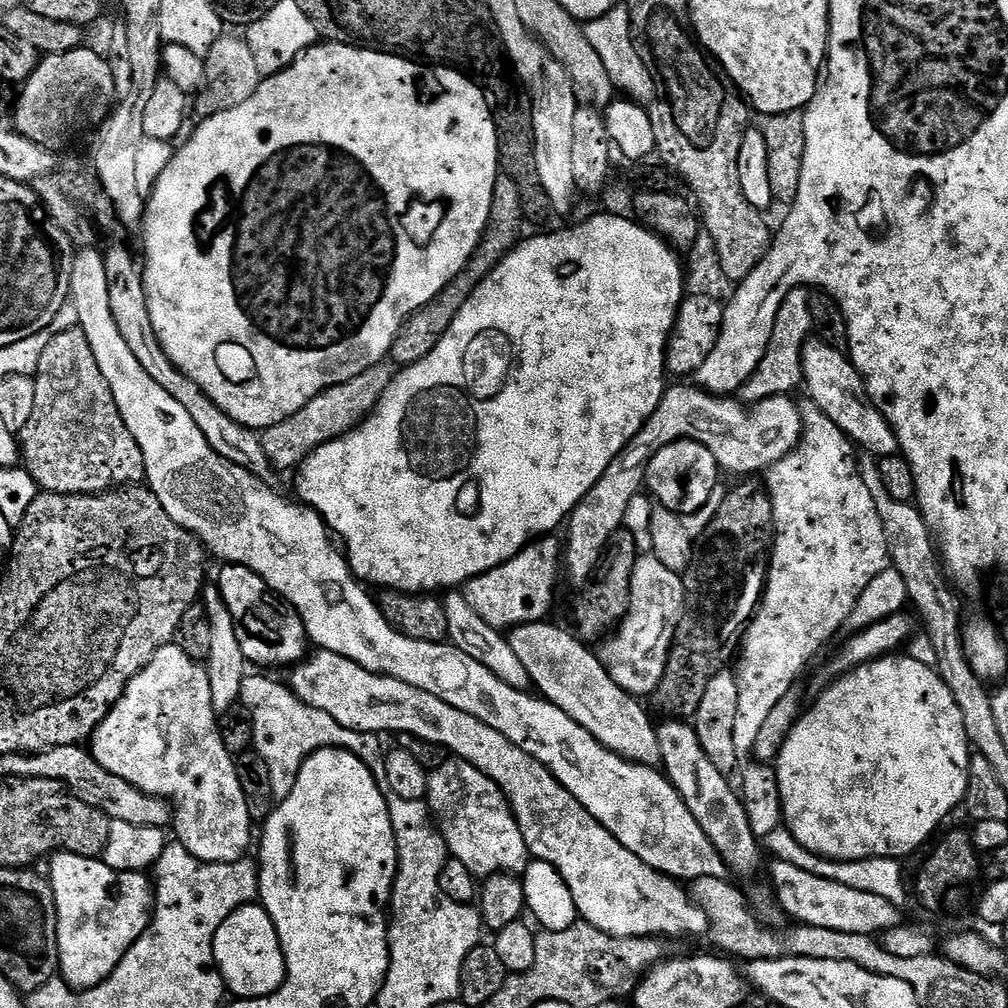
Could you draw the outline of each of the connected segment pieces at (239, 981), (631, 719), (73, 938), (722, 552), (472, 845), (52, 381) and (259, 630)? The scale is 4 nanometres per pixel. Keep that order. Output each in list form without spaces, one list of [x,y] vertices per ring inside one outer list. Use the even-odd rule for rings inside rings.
[[[259,902],[243,904],[230,914],[230,918],[226,918],[226,922],[222,922],[222,926],[218,926],[218,934],[214,938],[214,958],[225,989],[241,1000],[274,994],[284,985],[284,978],[288,974],[278,930],[268,911]]]
[[[537,622],[518,624],[507,633],[514,654],[518,654],[526,674],[530,674],[532,688],[543,699],[558,706],[570,718],[617,752],[625,760],[638,764],[659,765],[657,725],[652,724],[648,712],[637,697],[631,696],[604,668],[599,655],[591,652],[589,645],[581,640],[575,631],[567,632],[556,624]]]
[[[63,850],[51,857],[50,883],[56,899],[59,975],[69,988],[96,988],[148,929],[154,911],[154,884],[143,872],[119,872],[103,859]]]
[[[748,478],[737,488],[732,488],[724,496],[716,517],[695,537],[690,566],[682,573],[684,594],[692,613],[681,615],[671,637],[672,644],[668,665],[658,689],[658,697],[664,704],[673,708],[673,713],[684,718],[695,717],[698,702],[702,702],[702,694],[706,694],[706,686],[710,686],[710,678],[714,674],[725,671],[732,660],[736,647],[741,647],[748,626],[756,615],[756,609],[764,595],[764,585],[768,578],[770,553],[776,538],[776,519],[772,513],[772,498],[763,483],[756,478]]]
[[[450,758],[440,768],[435,769],[428,777],[426,803],[440,833],[448,843],[449,853],[455,860],[462,862],[462,866],[466,866],[466,870],[470,870],[473,876],[487,878],[495,872],[520,874],[528,867],[530,853],[526,838],[516,821],[516,815],[512,813],[512,807],[508,805],[504,791],[469,760]]]
[[[80,327],[68,328],[65,332],[55,333],[49,339],[46,350],[42,350],[42,358],[36,367],[34,379],[36,382],[34,414],[30,414],[30,422],[26,422],[26,426],[18,433],[18,443],[22,453],[23,467],[32,476],[40,490],[57,492],[58,494],[70,494],[71,496],[91,496],[93,494],[103,494],[121,486],[136,486],[145,479],[142,450],[138,446],[134,434],[130,434],[130,430],[126,430],[126,422],[122,422],[122,414],[118,410],[118,402],[114,402],[114,394],[110,390],[106,378],[102,378],[102,370],[98,370],[98,358],[94,358],[94,350],[90,350],[90,342],[86,342],[86,334]]]
[[[224,566],[220,572],[218,587],[238,630],[238,642],[242,642],[242,654],[249,665],[295,665],[305,659],[310,648],[308,632],[298,626],[296,611],[286,600],[280,599],[256,572],[239,566]]]

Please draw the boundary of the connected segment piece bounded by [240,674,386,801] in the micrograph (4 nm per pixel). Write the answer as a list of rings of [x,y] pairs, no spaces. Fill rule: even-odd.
[[[245,675],[240,691],[240,704],[252,715],[255,751],[270,766],[270,786],[274,790],[277,801],[285,800],[294,790],[294,782],[298,778],[300,768],[310,754],[320,748],[344,748],[366,762],[366,766],[377,778],[383,777],[385,749],[380,749],[381,737],[375,732],[359,732],[342,726],[342,722],[334,722],[330,714],[310,706],[292,693],[287,683],[279,684],[268,676]]]

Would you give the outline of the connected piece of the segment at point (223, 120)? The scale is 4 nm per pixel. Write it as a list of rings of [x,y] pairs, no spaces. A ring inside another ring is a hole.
[[[317,42],[312,47],[305,49],[288,68],[282,69],[281,72],[273,76],[263,77],[258,90],[254,94],[250,94],[250,98],[246,98],[246,102],[242,102],[242,106],[234,106],[234,110],[222,110],[213,116],[203,117],[199,121],[200,125],[193,130],[192,137],[181,148],[177,147],[173,151],[170,166],[166,166],[166,170],[162,170],[158,182],[152,188],[152,195],[147,197],[142,221],[145,256],[145,260],[142,260],[142,271],[150,306],[150,318],[154,322],[154,332],[158,334],[170,360],[189,376],[226,415],[234,418],[242,426],[257,430],[278,426],[278,422],[286,422],[286,418],[290,418],[290,414],[298,414],[298,410],[302,410],[302,406],[306,406],[306,402],[310,402],[310,398],[322,394],[322,390],[346,382],[350,378],[370,370],[376,364],[385,363],[386,357],[392,351],[394,338],[400,327],[404,325],[404,321],[422,306],[430,303],[464,269],[466,262],[480,244],[480,240],[484,236],[484,227],[490,218],[490,206],[494,198],[494,186],[500,168],[494,108],[485,89],[474,82],[468,87],[467,82],[469,83],[469,81],[462,78],[459,71],[432,70],[436,72],[428,72],[427,67],[429,68],[429,65],[424,62],[406,62],[405,57],[385,54],[370,48],[358,48],[354,44]]]

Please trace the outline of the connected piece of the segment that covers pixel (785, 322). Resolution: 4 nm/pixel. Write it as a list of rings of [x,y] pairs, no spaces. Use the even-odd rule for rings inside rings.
[[[801,286],[799,288],[792,288],[790,294],[786,294],[786,298],[782,302],[782,306],[778,310],[778,314],[774,318],[774,334],[770,334],[770,342],[766,346],[766,354],[762,354],[762,362],[758,362],[758,370],[754,370],[754,374],[750,374],[750,378],[742,387],[740,387],[738,396],[743,403],[751,406],[762,402],[766,398],[774,398],[775,396],[787,396],[789,394],[795,393],[795,388],[798,389],[803,385],[804,382],[804,343],[806,343],[809,338],[813,335],[814,329],[812,326],[812,315],[810,314],[810,302],[812,301],[809,289],[807,287]]]

